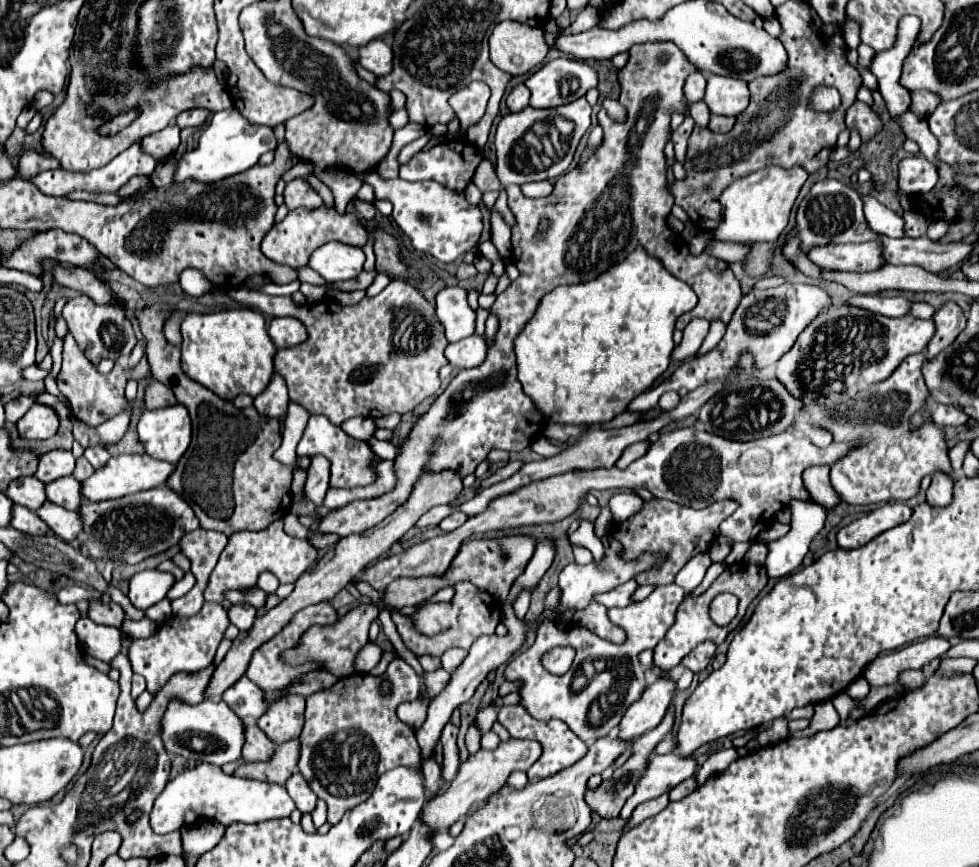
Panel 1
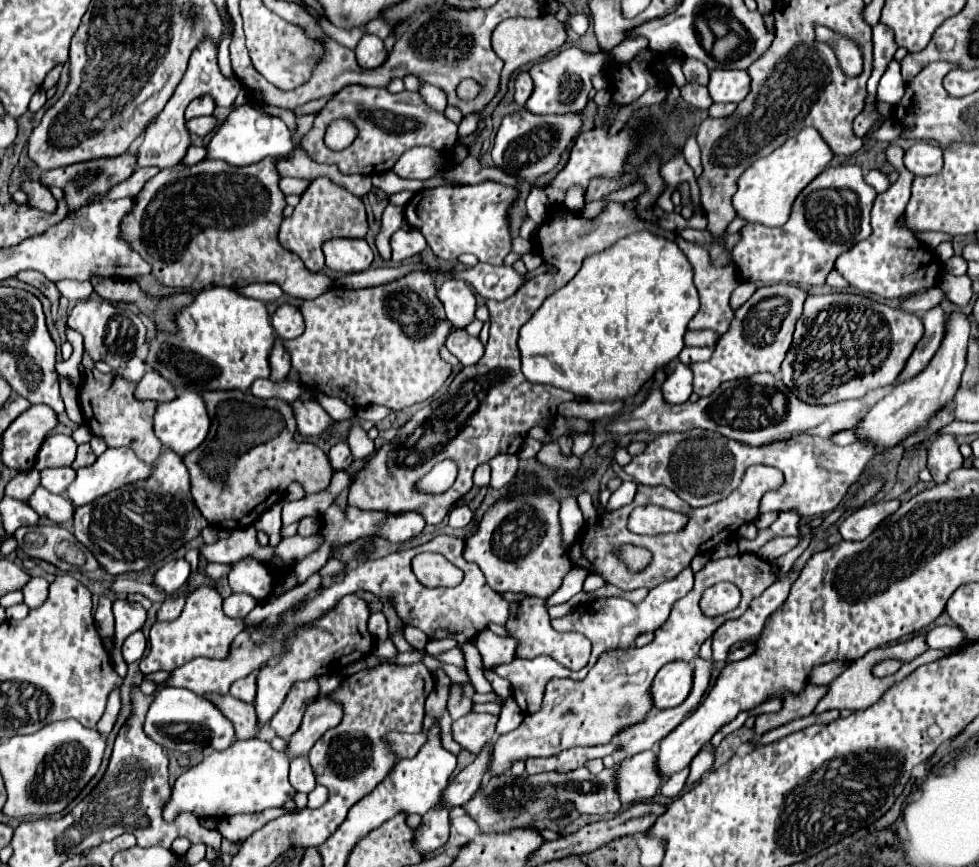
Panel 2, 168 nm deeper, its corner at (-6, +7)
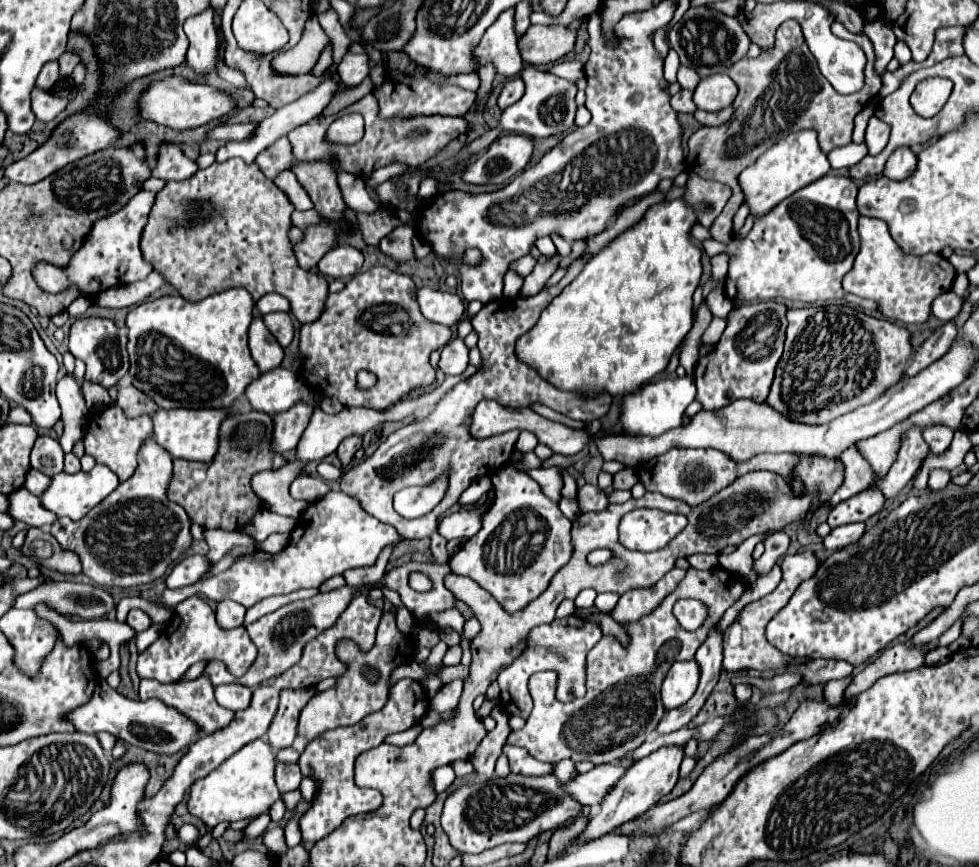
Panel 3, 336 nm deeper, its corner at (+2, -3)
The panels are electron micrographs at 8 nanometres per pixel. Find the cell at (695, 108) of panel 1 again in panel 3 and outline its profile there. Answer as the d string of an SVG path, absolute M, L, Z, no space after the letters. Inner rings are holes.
M680 90L678 94L674 94L670 104L672 104L672 108L676 112L688 112L688 114L696 112L696 104L692 100L692 92L690 90Z

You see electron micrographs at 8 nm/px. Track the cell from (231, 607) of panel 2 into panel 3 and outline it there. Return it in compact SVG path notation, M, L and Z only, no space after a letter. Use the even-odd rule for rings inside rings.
M224 600L218 602L216 608L216 622L220 628L238 628L244 624L244 614L246 608L234 600Z

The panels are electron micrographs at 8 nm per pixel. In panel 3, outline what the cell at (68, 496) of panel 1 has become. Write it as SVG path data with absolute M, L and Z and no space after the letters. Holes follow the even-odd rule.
M30 470L28 476L26 476L26 482L24 482L24 488L30 490L34 496L42 496L44 488L50 486L50 478L42 472L36 472L36 470Z

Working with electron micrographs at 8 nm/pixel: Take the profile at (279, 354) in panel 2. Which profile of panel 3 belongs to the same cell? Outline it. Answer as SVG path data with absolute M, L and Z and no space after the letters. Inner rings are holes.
M254 318L248 336L250 336L252 358L262 374L266 374L272 368L278 368L282 364L284 350L280 348L280 344L276 344L276 338L268 332L268 328L264 328L262 318Z

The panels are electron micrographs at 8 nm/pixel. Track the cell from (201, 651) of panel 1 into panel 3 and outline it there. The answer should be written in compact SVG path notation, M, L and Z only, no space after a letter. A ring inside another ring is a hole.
M194 594L174 608L174 616L168 622L168 626L162 628L158 640L138 656L136 672L140 678L154 678L158 682L176 682L192 664L202 660L204 662L220 660L226 664L232 676L244 676L244 672L248 672L248 668L256 660L256 646L252 644L246 628L242 626L234 630L220 628L216 624L214 610L208 606L208 602L202 596Z

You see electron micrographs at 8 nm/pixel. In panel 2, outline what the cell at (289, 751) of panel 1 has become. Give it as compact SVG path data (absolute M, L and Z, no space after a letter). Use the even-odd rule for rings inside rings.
M320 694L312 706L308 706L308 710L304 712L304 720L302 726L298 728L296 734L290 736L288 740L288 754L290 756L302 756L308 754L308 750L318 742L318 738L338 726L342 722L342 706L340 702L328 698L326 694Z

